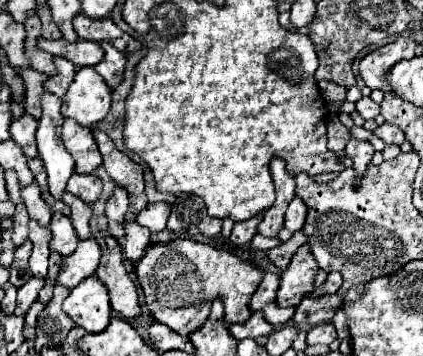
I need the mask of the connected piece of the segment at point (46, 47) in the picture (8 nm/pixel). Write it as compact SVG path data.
M39 37L37 47L55 57L69 59L75 67L93 67L95 63L99 63L103 59L103 51L101 51L99 43L79 39L79 37L77 37L77 41L67 41L67 39L53 41L53 39Z

